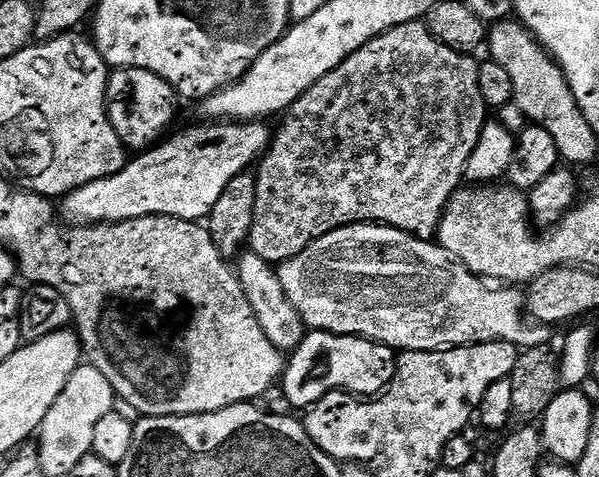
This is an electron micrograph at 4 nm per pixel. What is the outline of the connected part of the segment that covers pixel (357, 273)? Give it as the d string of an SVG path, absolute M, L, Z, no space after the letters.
M353 223L350 227L340 227L336 231L326 233L326 237L314 241L306 249L302 249L302 253L298 253L293 259L284 260L278 274L288 298L298 309L305 324L313 331L329 331L335 335L360 335L363 339L397 348L401 352L443 351L450 347L466 347L469 343L489 343L490 341L506 341L517 345L529 342L527 341L529 320L526 318L526 295L525 292L520 292L523 290L519 286L489 281L483 275L476 275L466 264L455 259L449 251L445 251L439 242L420 239L417 235L399 231L397 227L379 223Z

